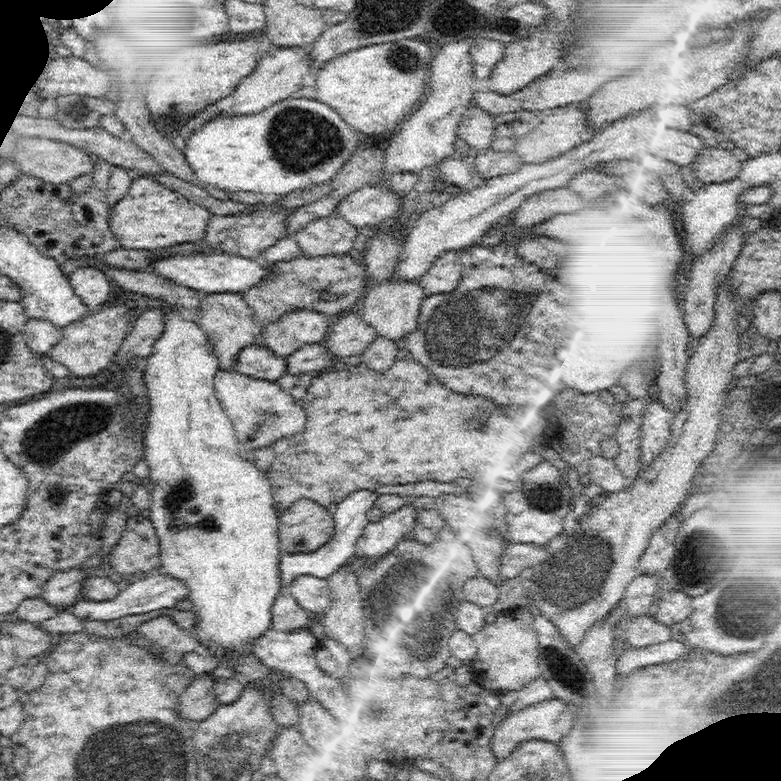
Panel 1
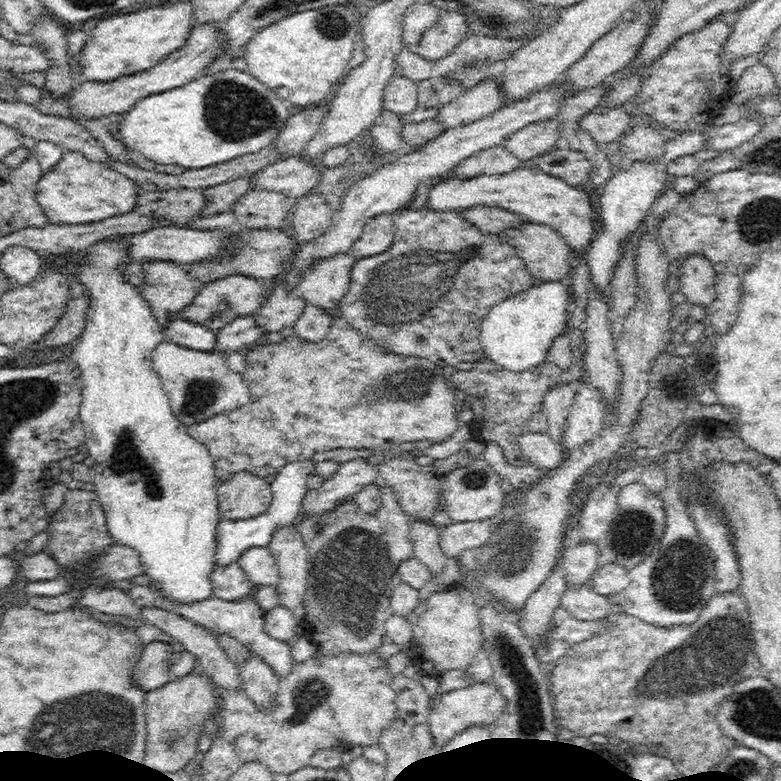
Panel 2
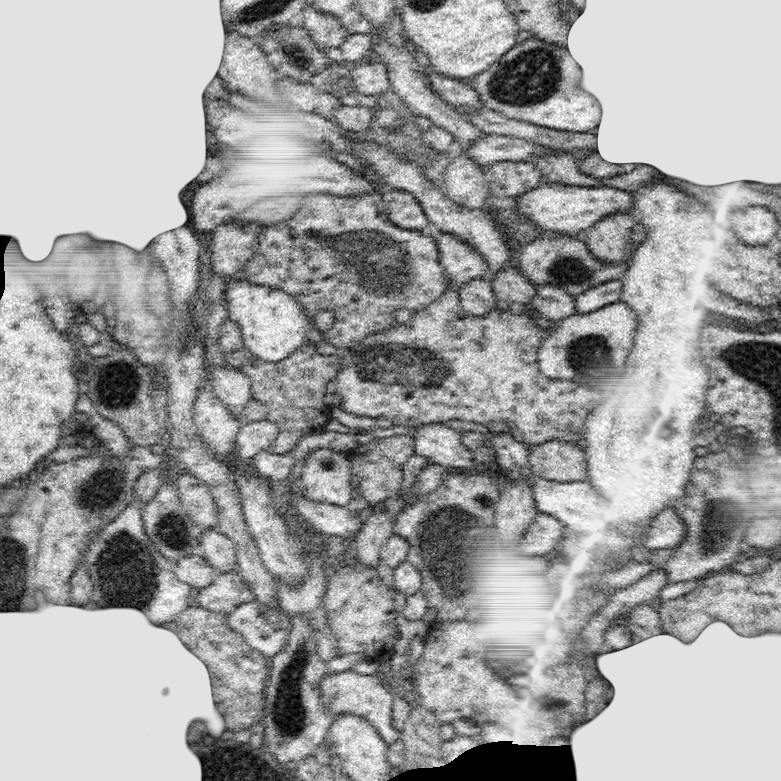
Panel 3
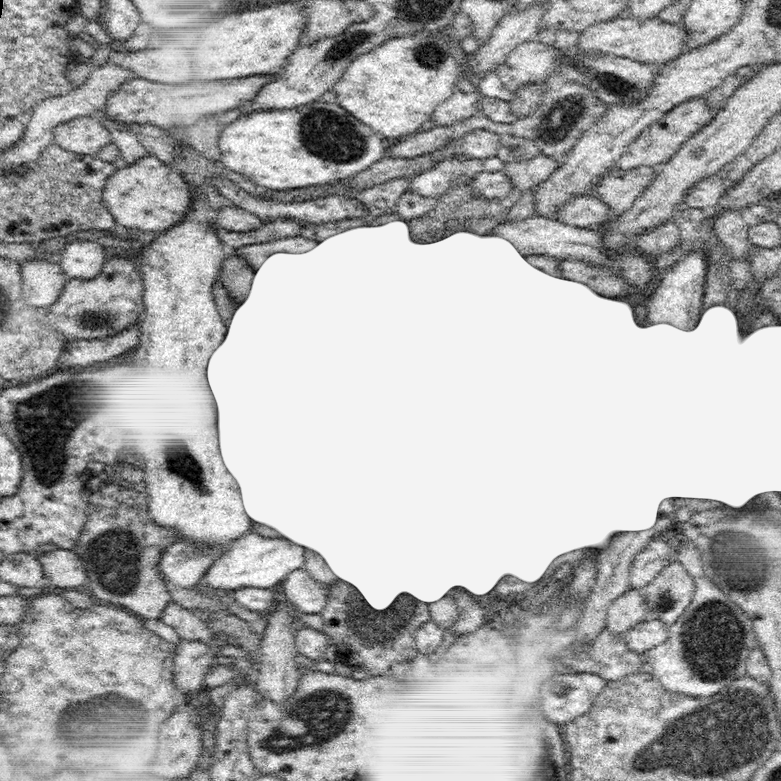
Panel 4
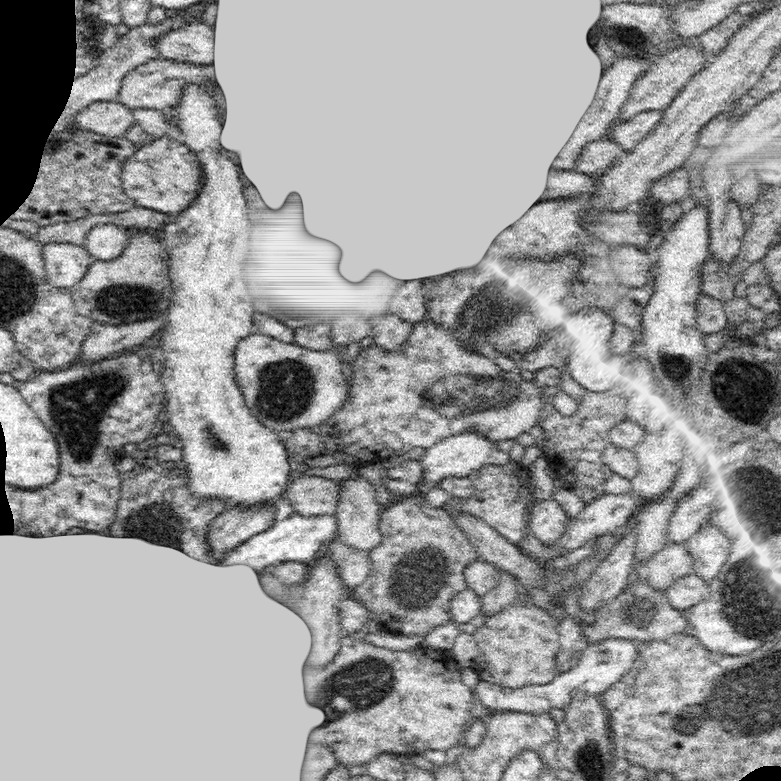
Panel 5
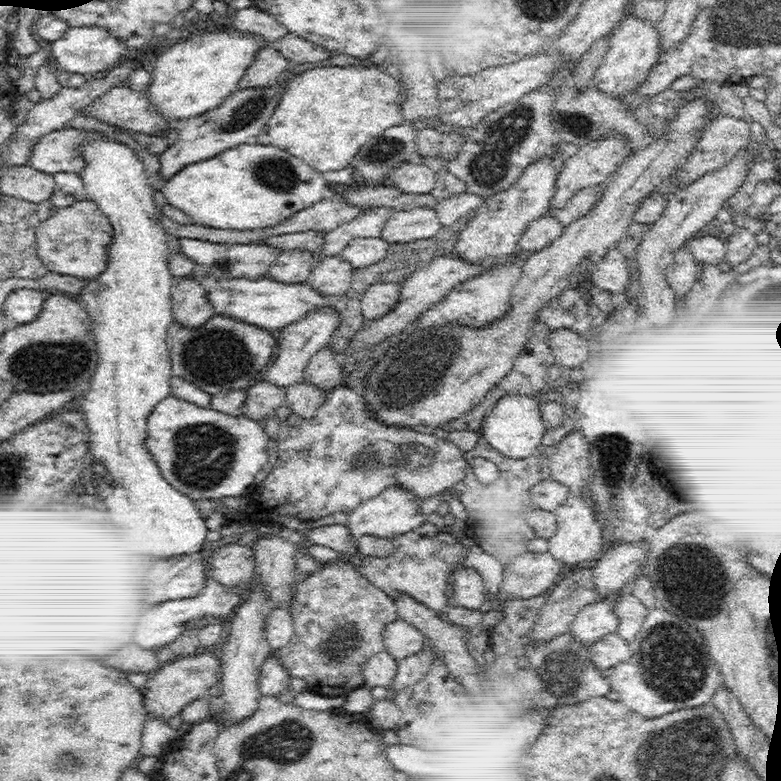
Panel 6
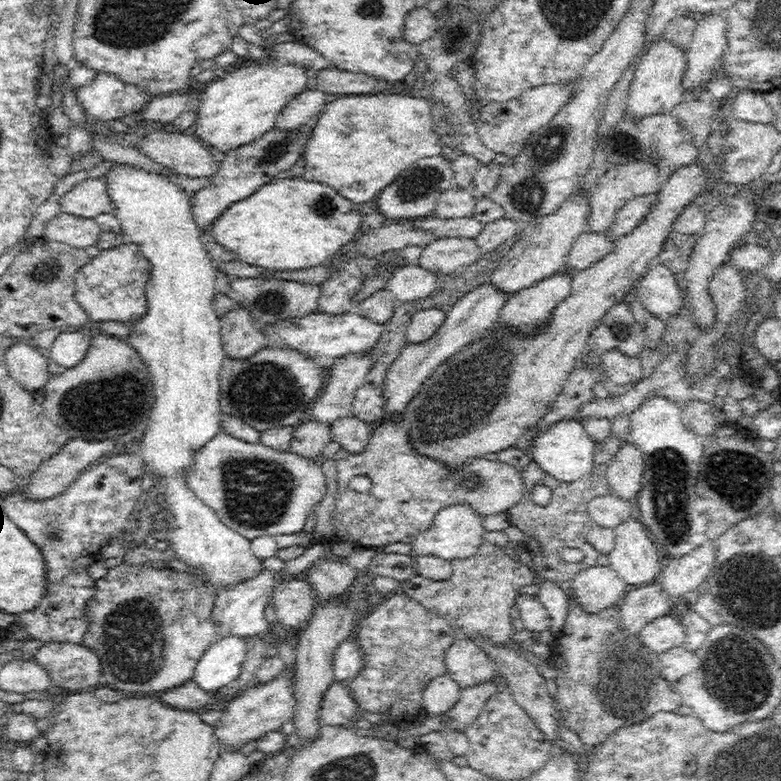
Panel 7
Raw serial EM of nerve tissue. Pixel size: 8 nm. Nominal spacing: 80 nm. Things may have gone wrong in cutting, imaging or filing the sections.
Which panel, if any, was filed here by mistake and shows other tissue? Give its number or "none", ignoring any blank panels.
none

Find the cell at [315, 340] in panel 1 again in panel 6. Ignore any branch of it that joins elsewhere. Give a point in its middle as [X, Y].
[224, 354]

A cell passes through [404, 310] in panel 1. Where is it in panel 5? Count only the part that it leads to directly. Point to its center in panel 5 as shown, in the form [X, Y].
[410, 302]

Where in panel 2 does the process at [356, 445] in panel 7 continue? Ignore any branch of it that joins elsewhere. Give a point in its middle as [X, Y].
[313, 324]

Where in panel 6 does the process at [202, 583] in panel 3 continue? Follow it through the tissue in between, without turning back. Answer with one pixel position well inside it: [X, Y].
[610, 651]

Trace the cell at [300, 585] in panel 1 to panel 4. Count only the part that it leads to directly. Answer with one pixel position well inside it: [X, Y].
[306, 596]

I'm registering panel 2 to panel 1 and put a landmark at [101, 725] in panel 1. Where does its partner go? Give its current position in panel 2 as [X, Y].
[51, 701]

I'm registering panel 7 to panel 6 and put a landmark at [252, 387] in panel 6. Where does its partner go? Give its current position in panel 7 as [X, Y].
[304, 421]

